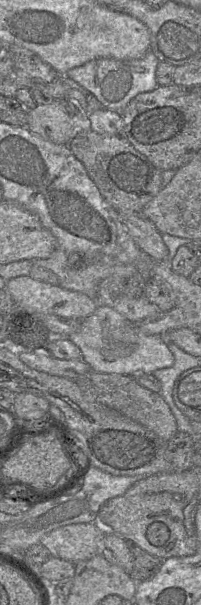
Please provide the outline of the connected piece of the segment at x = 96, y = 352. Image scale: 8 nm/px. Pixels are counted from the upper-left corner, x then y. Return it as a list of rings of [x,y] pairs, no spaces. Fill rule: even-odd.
[[[99,305],[93,314],[81,320],[78,331],[68,338],[80,348],[82,359],[96,372],[128,376],[152,374],[158,369],[171,367],[175,362],[174,355],[162,335],[141,332],[138,325],[104,305]]]

